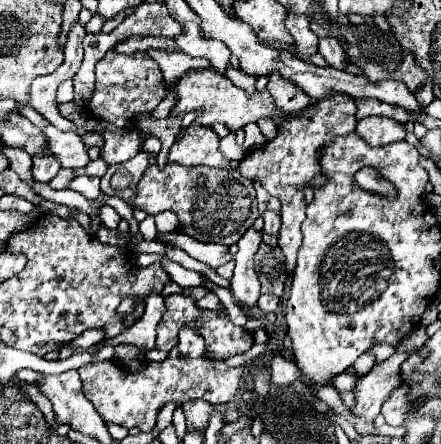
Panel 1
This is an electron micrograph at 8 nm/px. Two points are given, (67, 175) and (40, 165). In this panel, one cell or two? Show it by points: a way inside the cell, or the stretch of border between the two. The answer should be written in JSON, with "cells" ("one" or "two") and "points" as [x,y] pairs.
{"cells":"two","points":[[48,183],[62,170],[62,168]]}

